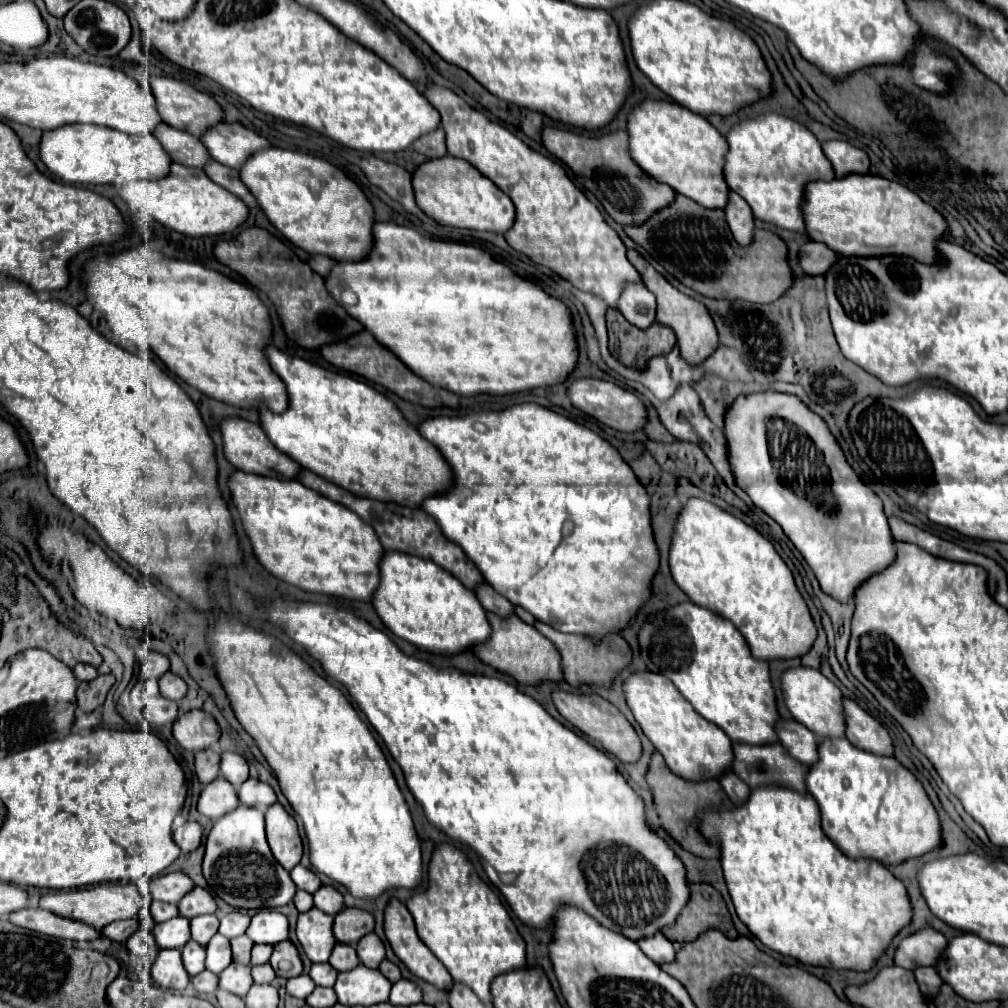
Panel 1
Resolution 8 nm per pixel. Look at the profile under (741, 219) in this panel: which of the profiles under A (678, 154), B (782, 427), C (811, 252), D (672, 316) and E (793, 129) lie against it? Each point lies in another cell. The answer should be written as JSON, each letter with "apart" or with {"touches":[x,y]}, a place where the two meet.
{"A":{"touches":[727,199]},"B":"apart","C":"apart","D":"apart","E":{"touches":[745,201]}}

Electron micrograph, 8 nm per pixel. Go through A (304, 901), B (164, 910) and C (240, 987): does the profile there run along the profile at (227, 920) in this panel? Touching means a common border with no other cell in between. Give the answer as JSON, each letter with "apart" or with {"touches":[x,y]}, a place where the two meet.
{"A":"apart","B":"apart","C":"apart"}

